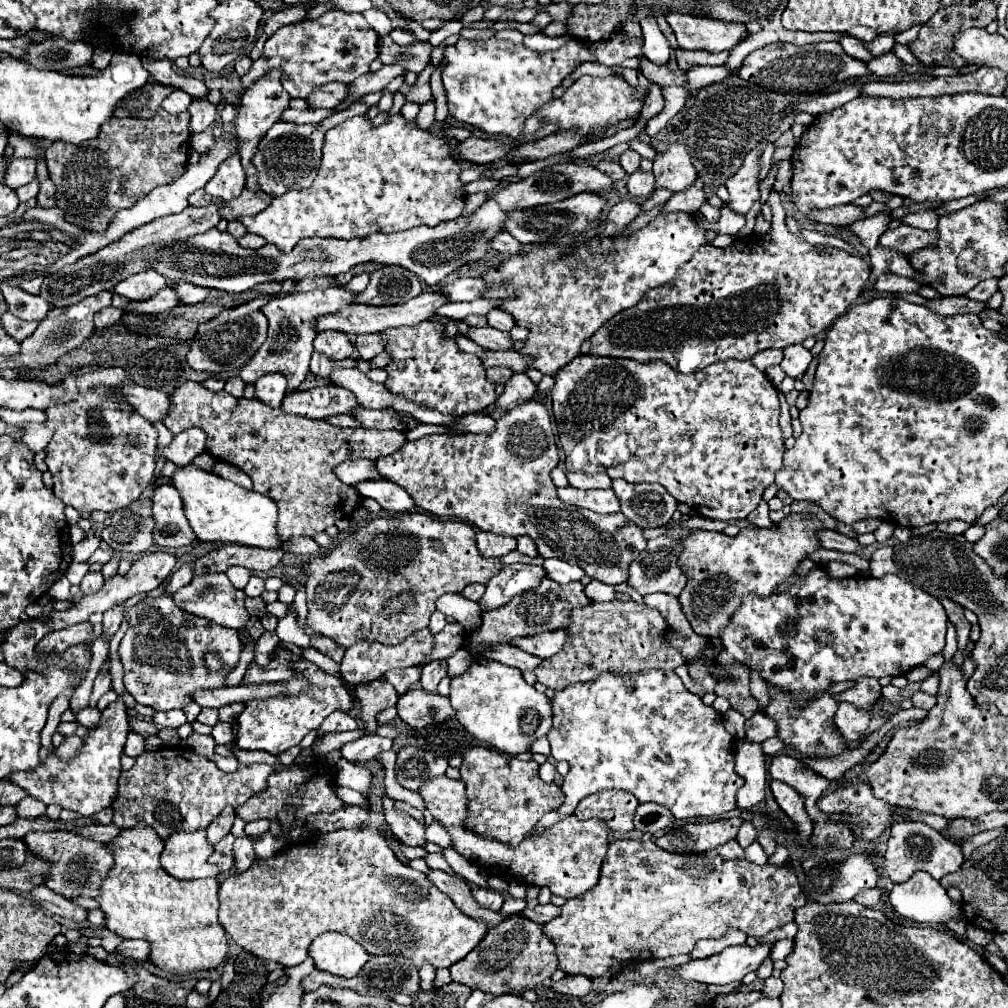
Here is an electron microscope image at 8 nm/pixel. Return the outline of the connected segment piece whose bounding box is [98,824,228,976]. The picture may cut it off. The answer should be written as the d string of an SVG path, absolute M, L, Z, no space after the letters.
M138 824L134 830L122 830L118 838L108 842L108 848L114 856L114 868L110 876L102 884L102 896L98 898L100 908L106 912L106 928L118 934L124 940L140 938L150 942L150 962L170 974L192 974L198 970L218 968L228 960L228 940L226 930L218 922L218 880L202 878L190 881L178 880L170 876L160 866L160 852L164 842L160 836L146 828L146 824Z

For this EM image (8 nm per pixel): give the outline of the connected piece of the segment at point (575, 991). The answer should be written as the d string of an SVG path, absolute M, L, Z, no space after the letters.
M566 976L560 982L554 982L550 988L554 992L560 994L568 994L568 996L576 996L576 998L584 998L590 992L590 978L586 976Z

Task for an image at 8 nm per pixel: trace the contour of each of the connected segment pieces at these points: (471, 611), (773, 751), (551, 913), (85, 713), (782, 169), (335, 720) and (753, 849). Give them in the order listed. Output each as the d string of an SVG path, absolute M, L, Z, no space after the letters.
M444 594L438 598L438 610L446 616L452 616L466 632L480 628L480 608L478 602L466 600L462 594Z
M770 738L770 740L766 740L766 742L762 742L762 748L764 748L764 752L768 754L768 756L778 756L782 750L784 750L784 742L780 740L780 738Z
M538 904L536 908L524 908L522 916L536 922L536 924L546 924L550 918L558 916L558 906L554 906L554 904L546 904L546 906Z
M88 706L88 708L84 708L84 710L78 710L74 716L76 716L76 722L78 722L78 724L82 724L82 726L86 726L86 728L94 728L94 726L98 724L98 720L100 720L100 710Z
M778 160L774 164L778 166L778 173L773 189L776 192L781 192L783 187L791 181L793 175L792 162L790 160Z
M332 712L316 730L316 740L320 740L324 734L330 732L344 732L344 730L356 730L358 722L352 716L346 716L346 712Z
M752 842L746 850L744 850L744 858L748 860L748 862L752 862L752 864L766 864L768 862L768 856L764 854L764 850L762 850L762 846L758 844L758 842Z

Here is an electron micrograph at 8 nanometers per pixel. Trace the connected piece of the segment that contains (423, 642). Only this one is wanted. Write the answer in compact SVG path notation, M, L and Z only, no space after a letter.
M418 630L414 634L410 634L402 644L398 646L382 646L382 644L366 644L366 642L358 642L352 648L348 648L344 652L344 660L340 664L340 676L344 678L346 684L362 684L362 682L372 682L382 678L388 670L392 668L406 668L406 666L416 666L418 662L424 660L424 656L432 650L432 642L434 636L430 634L430 630Z

